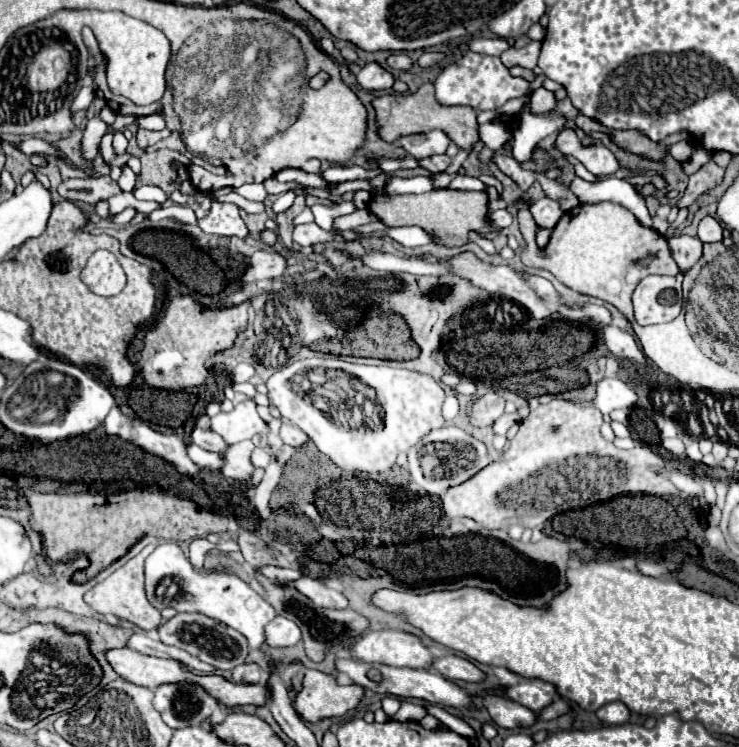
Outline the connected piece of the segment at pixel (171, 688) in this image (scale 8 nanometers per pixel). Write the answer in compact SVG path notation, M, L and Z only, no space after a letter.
M189 683L159 685L153 705L171 729L201 725L217 709L217 701L205 689Z

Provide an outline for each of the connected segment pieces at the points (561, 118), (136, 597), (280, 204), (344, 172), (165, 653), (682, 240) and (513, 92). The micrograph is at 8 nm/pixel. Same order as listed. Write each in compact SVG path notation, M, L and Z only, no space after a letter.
M519 113L515 117L515 127L513 127L513 159L517 163L527 163L533 159L535 145L539 139L549 137L557 133L559 127L567 123L567 117L561 113L547 113L547 115L533 115L533 113Z
M147 545L139 555L135 555L131 561L127 561L123 567L119 567L115 573L111 573L105 581L97 583L93 589L85 593L85 601L89 607L93 607L99 613L111 613L121 619L131 621L133 625L151 631L161 625L161 613L147 601L145 589L143 589L143 561L153 551L153 545Z
M289 191L289 193L283 193L275 203L273 203L273 213L279 215L279 213L285 213L291 205L293 205L293 199L295 199L295 193Z
M331 165L325 171L321 171L321 177L331 185L341 185L345 181L353 181L353 179L371 179L375 175L375 171L365 171L363 167L343 167L343 165Z
M133 633L127 641L127 647L139 651L139 653L147 653L147 655L155 655L155 657L173 657L179 659L183 665L187 665L193 671L201 671L201 673L213 673L215 669L203 661L199 661L197 657L191 657L187 651L179 649L179 647L169 647L165 643L161 643L155 635L149 633Z
M673 235L673 237L667 237L667 243L669 243L673 259L677 261L677 265L681 269L693 267L693 263L697 263L699 257L701 257L703 243L697 237L691 237L691 235Z
M467 51L457 63L447 65L439 77L435 79L437 87L437 101L441 105L461 103L461 105L475 105L475 103L505 103L509 99L531 95L531 83L523 77L513 77L509 69L503 65L498 56L484 55Z

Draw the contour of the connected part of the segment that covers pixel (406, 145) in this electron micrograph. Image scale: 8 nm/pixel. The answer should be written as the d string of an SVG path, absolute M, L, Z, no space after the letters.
M429 131L429 133L415 133L415 135L403 135L399 139L399 145L411 155L411 157L431 157L437 153L445 153L449 147L449 137L443 131Z

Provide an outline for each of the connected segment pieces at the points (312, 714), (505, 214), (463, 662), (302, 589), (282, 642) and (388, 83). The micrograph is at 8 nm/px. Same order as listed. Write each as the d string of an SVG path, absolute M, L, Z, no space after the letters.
M307 669L301 681L301 691L295 693L293 707L307 723L317 723L325 717L341 717L355 711L365 697L365 689L357 683L341 685L335 675Z
M497 209L491 215L491 223L497 227L509 227L511 225L511 213L507 209Z
M441 655L435 657L435 663L431 663L429 667L431 671L437 669L443 677L455 681L455 679L463 679L463 681L481 681L483 673L467 659L457 657L457 655Z
M301 575L295 581L287 581L287 585L295 587L301 595L309 597L319 607L337 607L337 609L345 609L347 607L347 599L339 591L333 591L333 589L325 587L321 581L313 579L313 577Z
M277 615L267 625L265 635L267 635L267 645L269 647L289 647L289 645L295 645L301 639L299 627L291 619L281 617L281 615Z
M367 63L357 73L357 83L367 91L391 91L393 89L393 75L377 63Z

